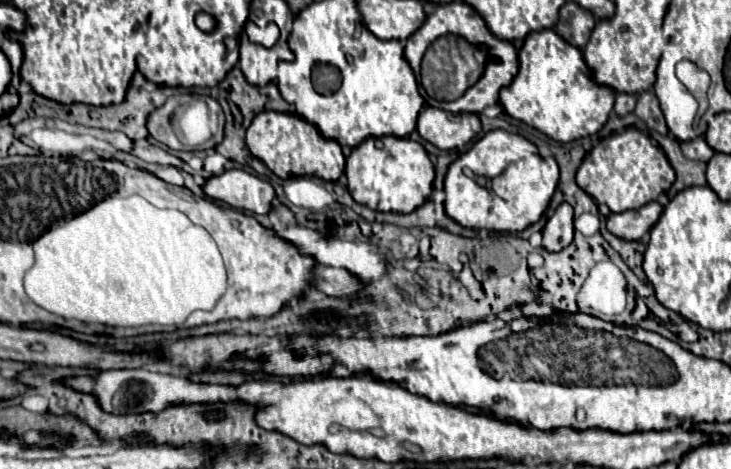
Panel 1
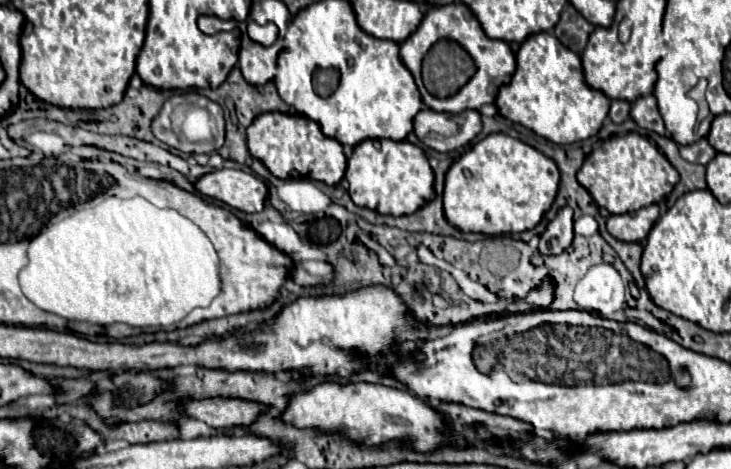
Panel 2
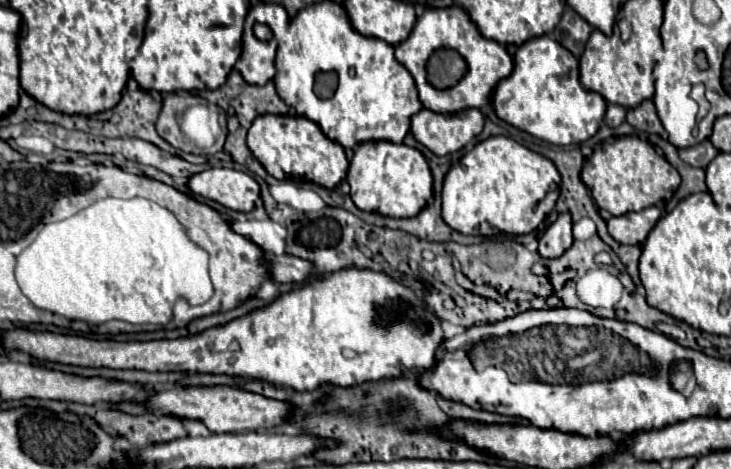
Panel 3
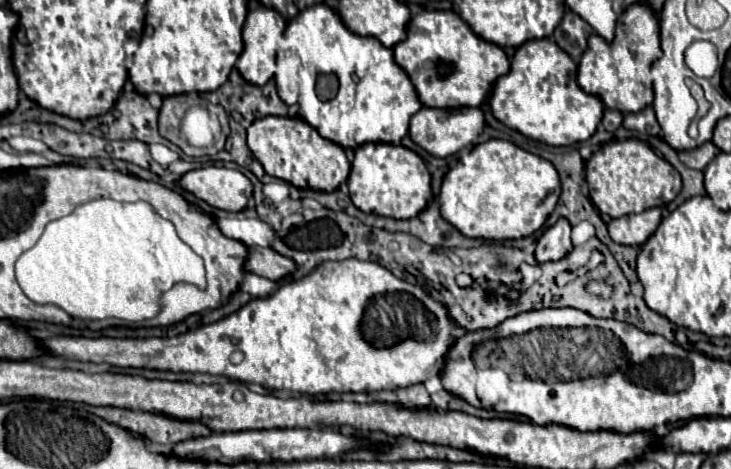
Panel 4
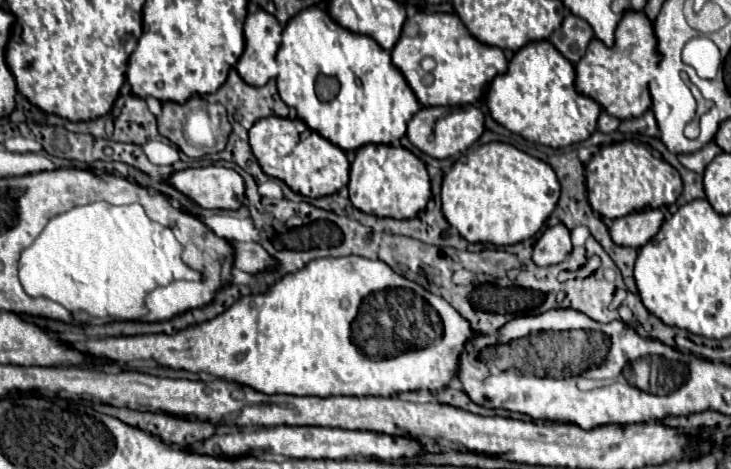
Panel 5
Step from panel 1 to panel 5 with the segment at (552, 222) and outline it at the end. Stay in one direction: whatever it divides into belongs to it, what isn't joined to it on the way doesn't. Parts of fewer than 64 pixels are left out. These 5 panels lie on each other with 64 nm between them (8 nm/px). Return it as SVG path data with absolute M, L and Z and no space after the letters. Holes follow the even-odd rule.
M556 224L552 228L546 228L544 234L538 238L532 260L536 266L550 266L558 264L570 254L572 242L570 242L570 230L564 224Z

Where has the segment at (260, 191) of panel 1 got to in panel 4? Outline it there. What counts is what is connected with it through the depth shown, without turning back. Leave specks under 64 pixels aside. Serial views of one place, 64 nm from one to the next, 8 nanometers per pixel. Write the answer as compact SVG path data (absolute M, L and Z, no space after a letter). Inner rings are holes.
M224 166L190 170L182 176L180 186L210 206L228 212L248 208L248 200L254 194L252 182L242 172Z

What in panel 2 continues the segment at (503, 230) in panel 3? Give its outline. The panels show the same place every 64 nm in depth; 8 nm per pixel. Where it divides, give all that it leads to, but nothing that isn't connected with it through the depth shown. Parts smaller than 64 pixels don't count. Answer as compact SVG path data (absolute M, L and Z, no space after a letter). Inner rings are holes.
M502 132L476 142L446 172L444 214L462 232L516 234L534 228L552 206L558 192L560 172L536 148Z

